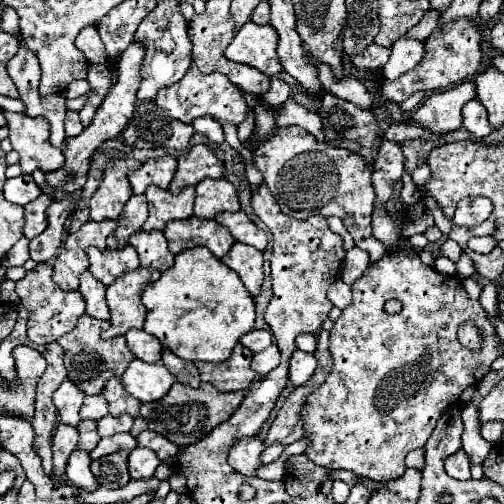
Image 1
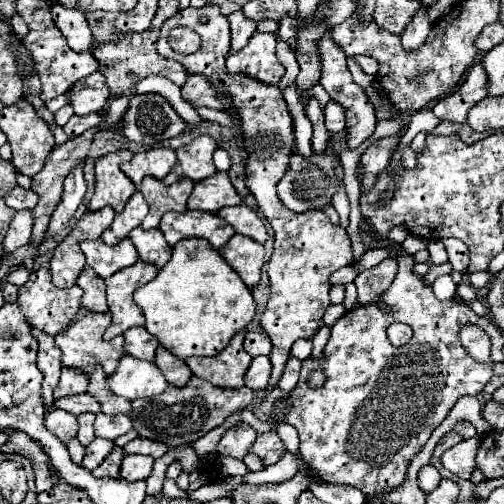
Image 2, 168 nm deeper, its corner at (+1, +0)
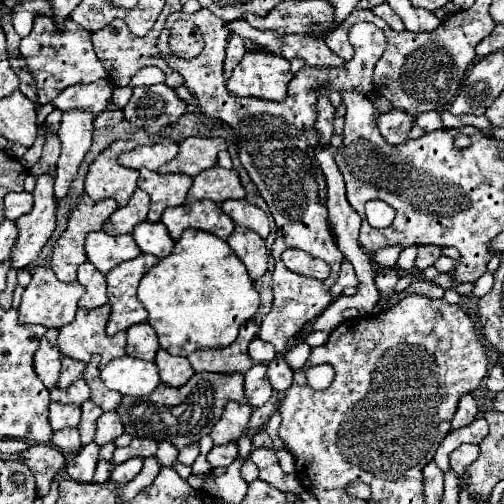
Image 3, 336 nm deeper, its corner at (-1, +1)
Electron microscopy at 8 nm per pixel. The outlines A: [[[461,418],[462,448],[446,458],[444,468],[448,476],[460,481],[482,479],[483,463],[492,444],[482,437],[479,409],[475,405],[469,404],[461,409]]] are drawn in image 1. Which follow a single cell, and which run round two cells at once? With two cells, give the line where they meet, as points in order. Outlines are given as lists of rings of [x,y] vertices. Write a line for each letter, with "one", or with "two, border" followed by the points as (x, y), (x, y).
A: two, border (462, 447), (468, 456), (471, 478)

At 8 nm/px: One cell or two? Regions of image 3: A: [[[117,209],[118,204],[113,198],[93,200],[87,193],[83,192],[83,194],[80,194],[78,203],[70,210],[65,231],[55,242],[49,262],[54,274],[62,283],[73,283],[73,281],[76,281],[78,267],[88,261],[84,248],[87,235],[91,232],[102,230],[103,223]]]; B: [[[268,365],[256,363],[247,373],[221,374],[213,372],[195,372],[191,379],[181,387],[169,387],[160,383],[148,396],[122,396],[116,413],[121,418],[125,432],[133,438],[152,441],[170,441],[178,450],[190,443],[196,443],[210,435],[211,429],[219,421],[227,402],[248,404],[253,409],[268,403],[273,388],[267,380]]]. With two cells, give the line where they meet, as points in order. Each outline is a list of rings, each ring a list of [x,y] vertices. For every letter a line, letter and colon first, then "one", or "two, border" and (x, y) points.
A: one
B: two, border (244, 374), (243, 390), (247, 403)

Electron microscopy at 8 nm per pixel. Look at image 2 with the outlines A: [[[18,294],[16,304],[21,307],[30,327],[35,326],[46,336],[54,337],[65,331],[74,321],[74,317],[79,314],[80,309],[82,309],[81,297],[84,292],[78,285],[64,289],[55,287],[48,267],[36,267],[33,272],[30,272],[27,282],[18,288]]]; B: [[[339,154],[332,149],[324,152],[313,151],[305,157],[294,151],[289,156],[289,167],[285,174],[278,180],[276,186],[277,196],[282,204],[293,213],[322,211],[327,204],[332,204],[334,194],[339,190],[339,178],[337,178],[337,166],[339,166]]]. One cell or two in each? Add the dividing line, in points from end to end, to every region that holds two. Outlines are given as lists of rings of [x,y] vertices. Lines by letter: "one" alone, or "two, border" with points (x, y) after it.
A: one
B: one

